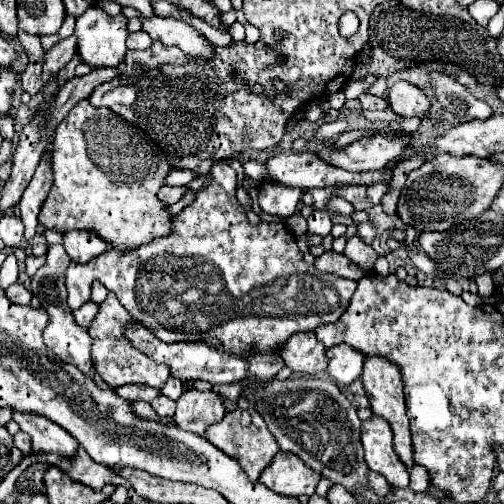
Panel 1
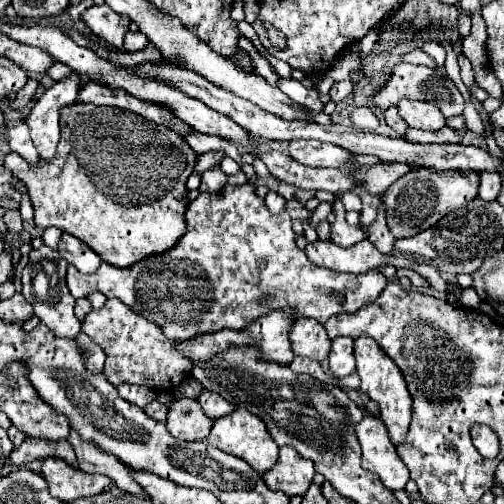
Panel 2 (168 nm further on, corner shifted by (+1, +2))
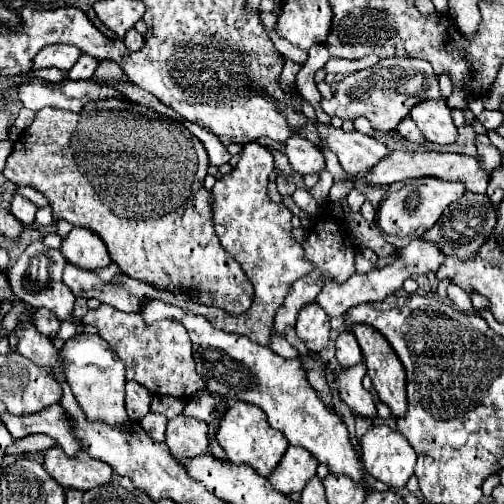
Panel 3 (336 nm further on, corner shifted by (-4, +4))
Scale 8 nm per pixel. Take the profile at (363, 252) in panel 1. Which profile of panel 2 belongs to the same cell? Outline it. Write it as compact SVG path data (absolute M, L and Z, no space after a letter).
M340 192L335 194L332 210L336 213L336 220L334 220L334 224L330 226L330 230L332 230L330 234L332 234L332 242L334 242L334 244L348 248L348 246L352 246L352 244L356 244L356 242L360 242L360 240L366 238L360 228L348 226L345 218L346 210L340 199Z

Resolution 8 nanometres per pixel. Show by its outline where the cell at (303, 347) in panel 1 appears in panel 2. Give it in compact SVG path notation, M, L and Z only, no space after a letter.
M296 318L290 330L292 350L298 356L306 356L312 360L324 360L330 354L330 338L322 324L312 318Z

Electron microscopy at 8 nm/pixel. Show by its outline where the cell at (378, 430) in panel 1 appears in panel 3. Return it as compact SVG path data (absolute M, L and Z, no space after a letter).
M373 424L359 440L365 470L389 488L403 488L413 476L415 450L385 424Z

